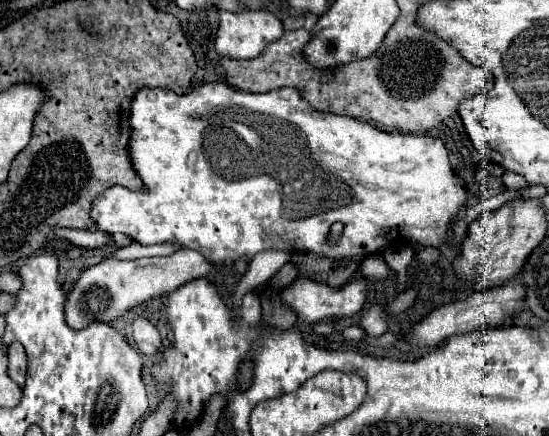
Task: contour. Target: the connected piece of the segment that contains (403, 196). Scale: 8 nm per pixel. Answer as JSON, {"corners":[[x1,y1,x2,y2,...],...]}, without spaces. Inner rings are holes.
{"corners":[[205,83,197,89,193,89,189,95,177,95,167,89,141,89,135,95,135,101,131,105,131,159,135,165,135,171,147,185,147,191,129,191,125,187,111,187,107,193,103,193,99,199,95,199,91,209,91,219,97,223,97,229,105,233,125,233,133,241,141,245,157,245,157,243,179,243,187,249,199,251,211,265,225,265,235,263,239,259,251,259,253,255,269,249,279,251,311,251,315,255,323,255,329,259,349,259,349,257,361,257,365,253,385,251,389,249,389,233,395,231,395,235,407,239,407,243,421,243,425,247,441,247,447,241,447,229,457,219,459,209,467,203,467,191,463,179,455,175,451,169,447,149,441,143,441,139,427,137,427,135,401,135,401,133,385,133,375,129,373,125,333,115,333,113,321,113,309,105,307,99,303,99,301,91,295,87,283,87,279,91,271,93,243,93,227,83],[331,159,347,159,353,163,351,171,343,171,343,163,335,163],[333,223,343,223,343,235,337,245,327,245,327,233]]}

